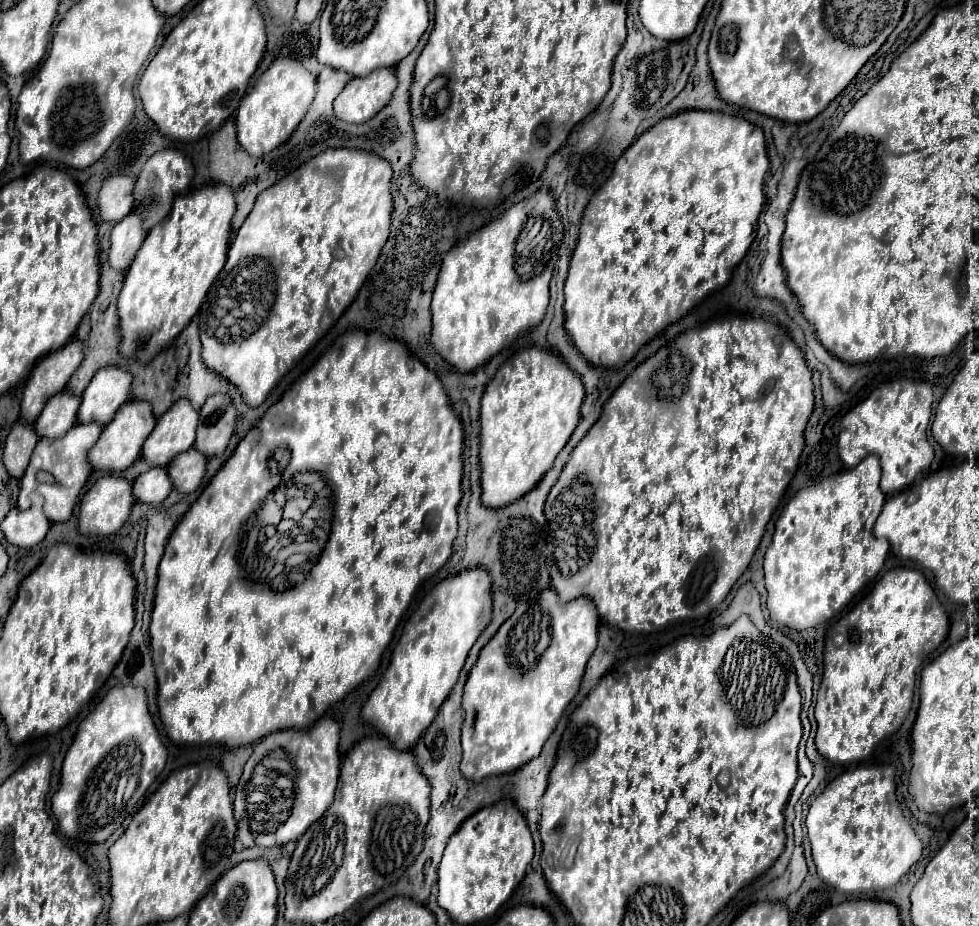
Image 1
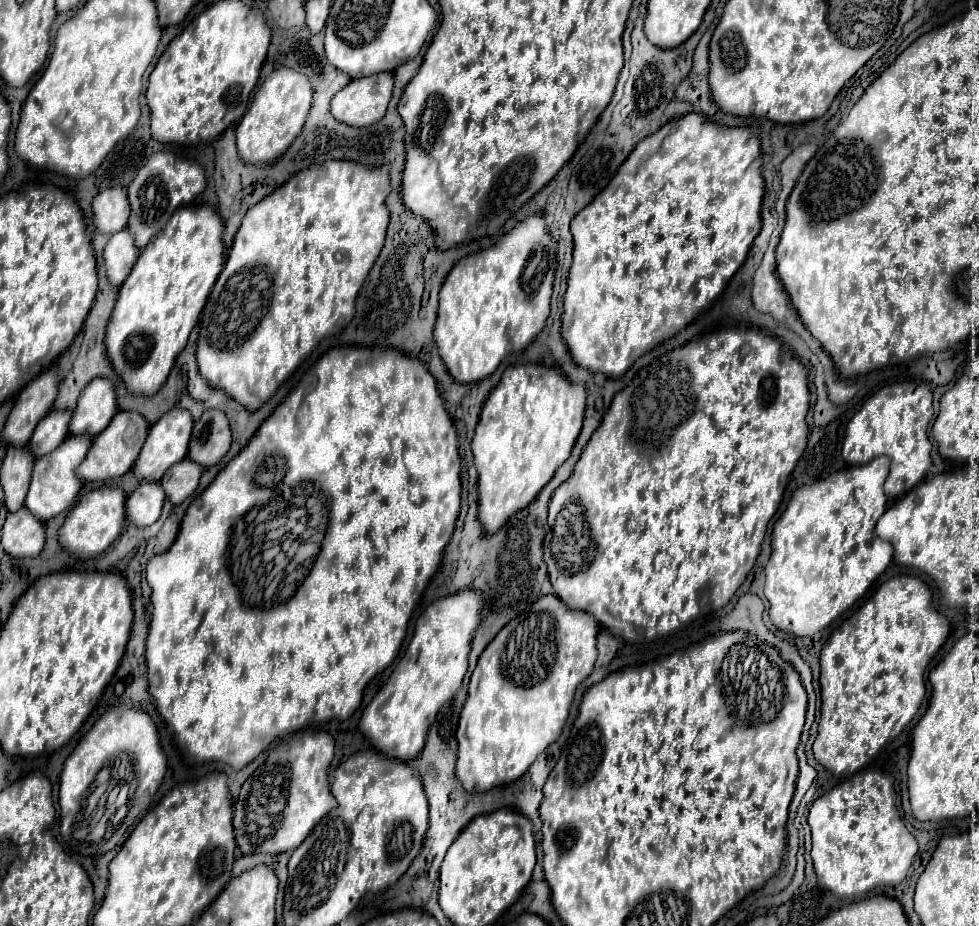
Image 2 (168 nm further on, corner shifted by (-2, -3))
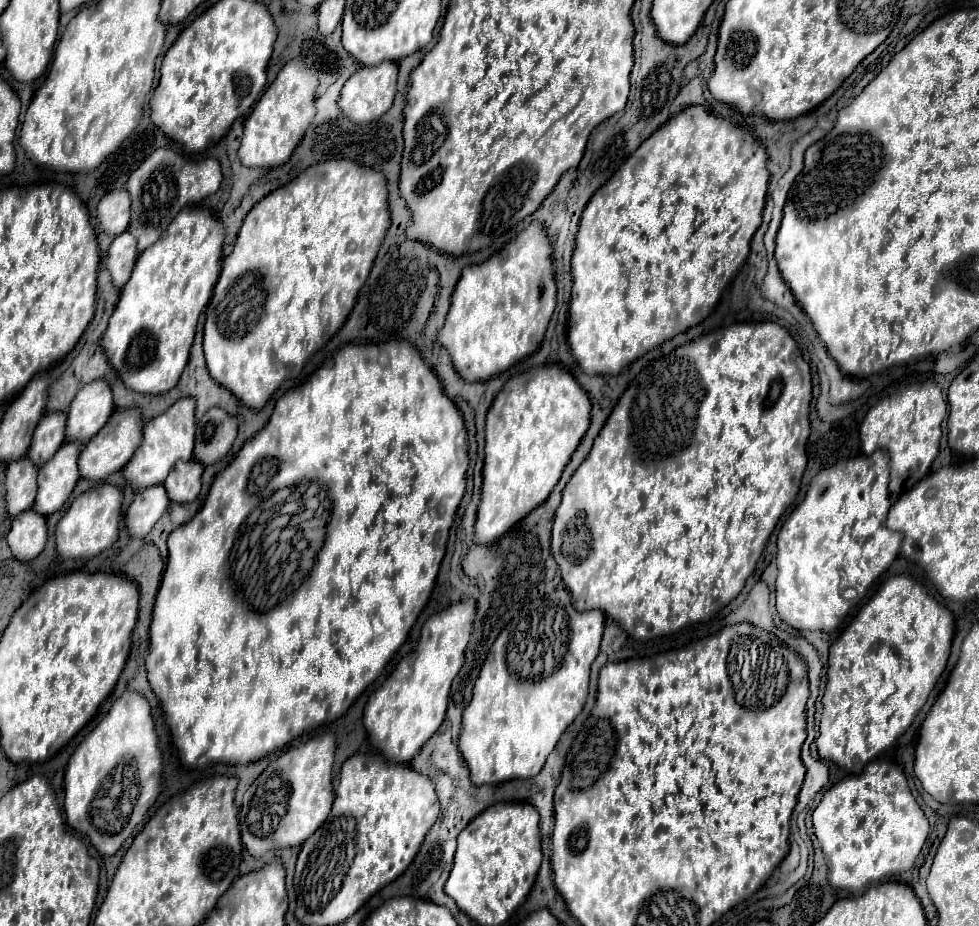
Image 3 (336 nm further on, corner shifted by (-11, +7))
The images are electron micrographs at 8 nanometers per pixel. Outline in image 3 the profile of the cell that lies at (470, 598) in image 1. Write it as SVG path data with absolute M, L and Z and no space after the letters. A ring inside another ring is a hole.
M472 598L450 604L442 612L430 616L420 630L416 658L412 658L408 666L402 660L382 688L370 694L364 706L364 726L370 742L384 754L384 758L408 764L440 728L448 704L446 696L464 664L464 650L472 634L474 618L476 602Z

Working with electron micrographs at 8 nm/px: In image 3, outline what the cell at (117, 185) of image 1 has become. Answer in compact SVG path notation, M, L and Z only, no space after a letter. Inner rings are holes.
M112 190L98 202L98 220L106 234L116 236L128 228L130 222L130 194L122 190Z

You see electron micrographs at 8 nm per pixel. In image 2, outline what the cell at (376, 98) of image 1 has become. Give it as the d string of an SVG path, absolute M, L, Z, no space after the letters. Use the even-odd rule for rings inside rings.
M381 72L365 78L351 80L331 100L331 114L353 128L375 124L385 116L391 100L393 74Z

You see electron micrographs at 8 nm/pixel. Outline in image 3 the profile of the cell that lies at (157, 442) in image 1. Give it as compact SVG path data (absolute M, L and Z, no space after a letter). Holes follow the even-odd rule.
M180 398L176 404L172 404L164 414L156 416L154 420L146 422L144 426L144 440L138 446L136 454L132 456L132 462L124 466L124 476L130 482L130 486L142 490L152 484L162 484L166 480L166 474L176 464L176 460L190 460L194 450L194 434L196 434L196 400L194 398Z

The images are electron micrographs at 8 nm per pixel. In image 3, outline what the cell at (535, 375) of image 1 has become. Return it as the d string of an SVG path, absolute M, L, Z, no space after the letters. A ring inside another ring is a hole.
M558 364L532 366L510 378L486 414L486 458L476 542L490 544L540 506L590 426L590 398Z

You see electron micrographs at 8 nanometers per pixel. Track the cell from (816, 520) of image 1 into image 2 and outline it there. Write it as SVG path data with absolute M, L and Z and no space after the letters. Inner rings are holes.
M877 456L863 466L845 468L825 480L801 486L793 492L787 510L775 522L771 534L773 552L765 566L765 596L771 604L769 618L779 630L795 636L815 636L837 620L849 606L853 606L889 566L893 548L889 542L875 536L875 524L887 504L887 496L883 492L887 472L889 460L885 456Z

